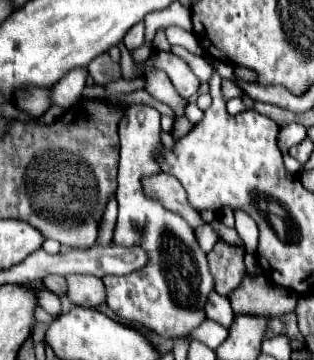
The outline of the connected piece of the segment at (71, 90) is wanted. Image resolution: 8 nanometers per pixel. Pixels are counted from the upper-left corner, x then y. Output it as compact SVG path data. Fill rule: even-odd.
M73 69L61 81L57 81L51 87L51 95L49 95L51 107L63 107L63 109L73 107L73 103L81 99L87 75L89 75L87 69Z

